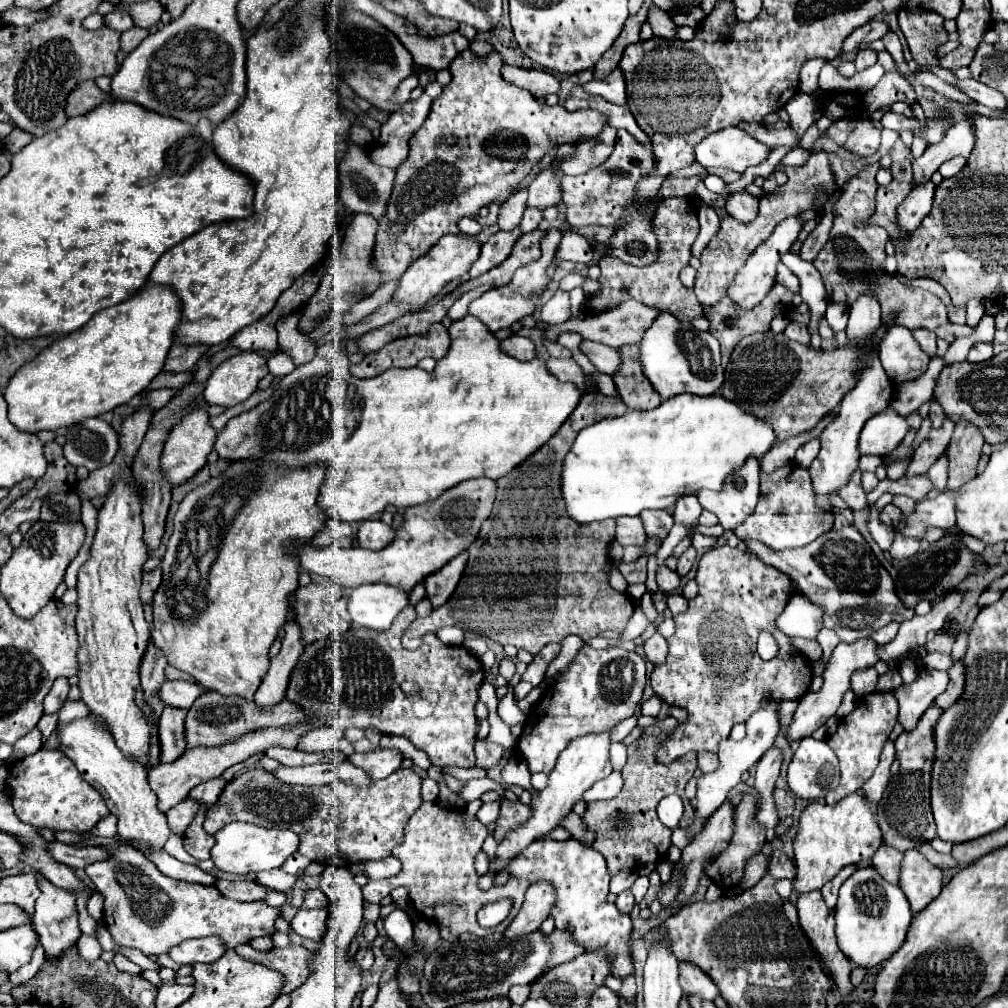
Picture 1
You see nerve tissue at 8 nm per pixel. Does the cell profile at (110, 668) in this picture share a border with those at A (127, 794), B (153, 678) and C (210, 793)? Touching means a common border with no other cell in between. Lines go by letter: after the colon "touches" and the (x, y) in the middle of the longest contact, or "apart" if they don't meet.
A: touches (121, 752)
B: touches (141, 684)
C: apart

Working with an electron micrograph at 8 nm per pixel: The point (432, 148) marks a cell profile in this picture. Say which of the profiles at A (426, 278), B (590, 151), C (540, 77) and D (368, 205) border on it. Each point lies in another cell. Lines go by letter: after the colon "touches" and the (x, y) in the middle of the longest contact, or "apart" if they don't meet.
A: touches (429, 249)
B: touches (591, 137)
C: touches (515, 84)
D: touches (389, 196)

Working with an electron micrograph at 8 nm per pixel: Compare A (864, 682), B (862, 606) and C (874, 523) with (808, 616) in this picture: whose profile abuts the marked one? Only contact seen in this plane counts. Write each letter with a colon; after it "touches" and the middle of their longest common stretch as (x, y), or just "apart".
A: apart
B: touches (812, 602)
C: apart

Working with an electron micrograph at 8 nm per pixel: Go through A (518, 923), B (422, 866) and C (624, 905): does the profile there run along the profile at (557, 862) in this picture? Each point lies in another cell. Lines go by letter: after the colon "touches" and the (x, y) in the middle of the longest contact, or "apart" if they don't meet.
A: touches (552, 888)
B: touches (522, 877)
C: touches (620, 911)

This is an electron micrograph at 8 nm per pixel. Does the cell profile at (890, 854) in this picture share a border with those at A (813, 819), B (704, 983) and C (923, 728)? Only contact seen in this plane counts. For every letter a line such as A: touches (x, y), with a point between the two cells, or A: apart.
A: touches (877, 850)
B: apart
C: touches (893, 847)

